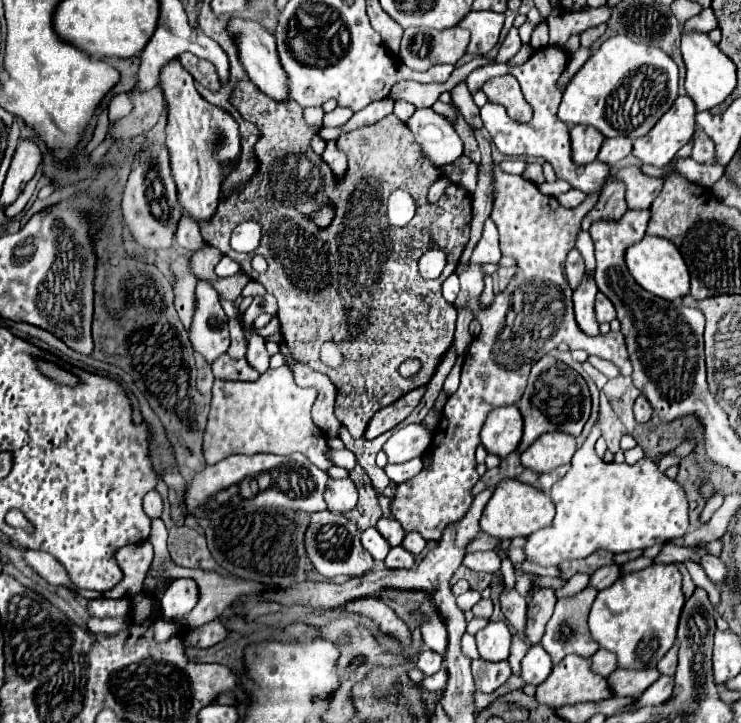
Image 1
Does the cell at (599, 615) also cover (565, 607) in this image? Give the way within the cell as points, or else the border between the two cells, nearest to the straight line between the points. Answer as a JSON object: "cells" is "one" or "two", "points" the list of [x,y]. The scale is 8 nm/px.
{"cells":"two","points":[[599,591],[590,610],[588,624],[592,635],[592,639],[594,639],[600,645],[600,648]]}

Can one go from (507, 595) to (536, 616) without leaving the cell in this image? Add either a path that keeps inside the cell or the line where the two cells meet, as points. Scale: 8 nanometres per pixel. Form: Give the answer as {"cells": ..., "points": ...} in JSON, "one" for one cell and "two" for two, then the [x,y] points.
{"cells":"two","points":[[524,638],[523,627],[525,625],[527,612],[527,599]]}

